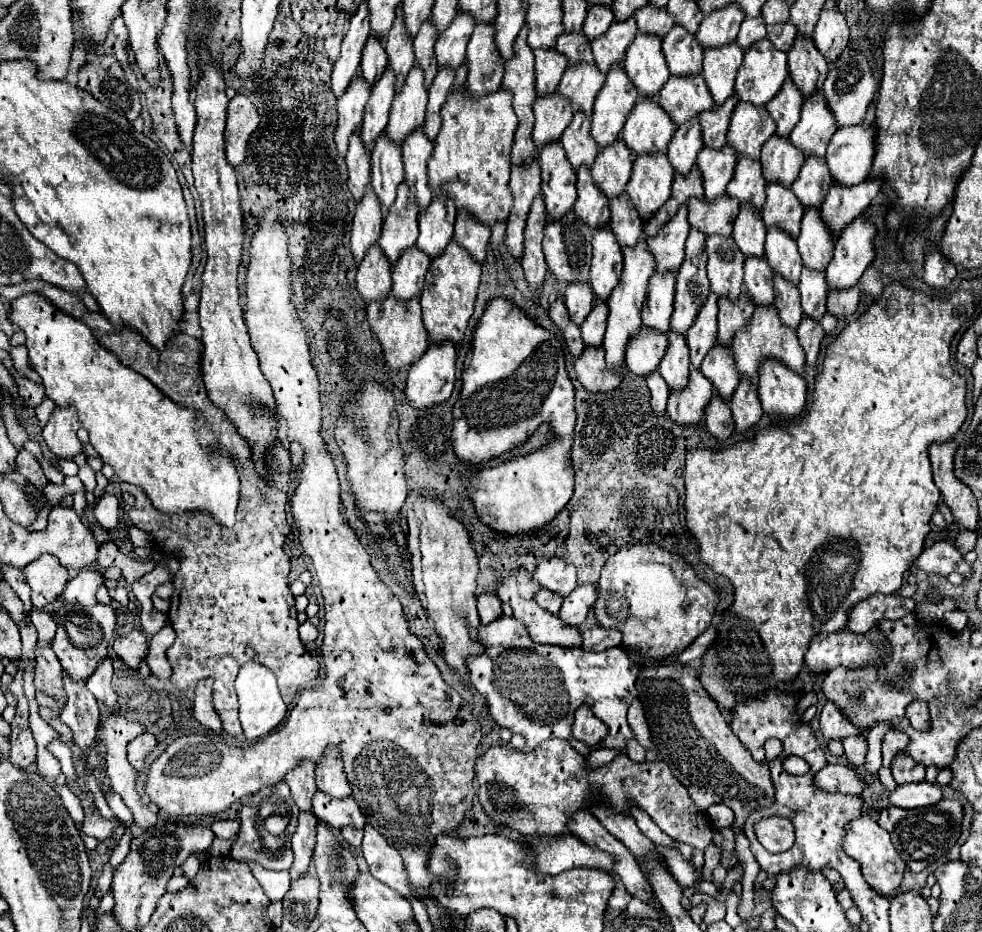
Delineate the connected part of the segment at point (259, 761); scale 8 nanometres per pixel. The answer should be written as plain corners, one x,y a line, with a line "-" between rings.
272,203
256,217
242,309
252,347
260,359
260,369
270,381
278,413
286,421
286,441
300,443
304,451
304,459
298,471
298,487
294,489
290,505
294,523
300,531
300,545
312,559
324,599
326,623
320,651
324,657
326,673
324,679
300,693
288,719
278,729
274,729
260,741
250,743
248,747
234,747
224,741
212,741
206,735
188,735
176,739
150,765
146,773
146,793
158,805
158,809
172,817
220,813
234,801
260,791
260,787
282,781
284,775
300,763
300,759
310,759
318,765
324,749
328,745
336,745
342,753
344,769
352,787
352,797
360,805
364,817
386,837
392,847
398,849
410,875
412,887
428,893
432,875
428,873
426,863
436,835
454,831
464,819
464,813
472,809
474,761
478,757
476,747
482,737
480,723
472,715
468,701
442,679
422,641
414,633
410,633
408,623
402,615
400,601
380,581
370,565
366,549
340,513
336,469
320,437
320,383
310,361
306,331
292,301
290,265
288,231
280,221
278,205

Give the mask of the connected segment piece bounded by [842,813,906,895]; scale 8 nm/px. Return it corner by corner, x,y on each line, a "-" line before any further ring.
870,813
868,815
860,815
858,819
850,821
850,825
846,825
844,829
846,829
846,835
842,839
842,847
844,847
846,855
850,855
852,859
856,859
860,863
860,869
862,869
864,879
868,881
868,885
872,889
876,889
878,893
882,893
882,895
888,895
894,889
898,889
906,865
900,859
900,855
896,853
888,831
878,825
876,817
870,815

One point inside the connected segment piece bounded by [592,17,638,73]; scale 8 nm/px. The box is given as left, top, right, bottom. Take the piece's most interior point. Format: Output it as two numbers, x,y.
609,49

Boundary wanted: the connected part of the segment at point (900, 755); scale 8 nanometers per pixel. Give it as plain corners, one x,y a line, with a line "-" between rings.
898,751
894,755
894,759
890,763
890,769
892,769
892,777
898,785
924,781
924,773
926,773
926,767
912,761
912,757
908,757
908,753
904,753
904,751

